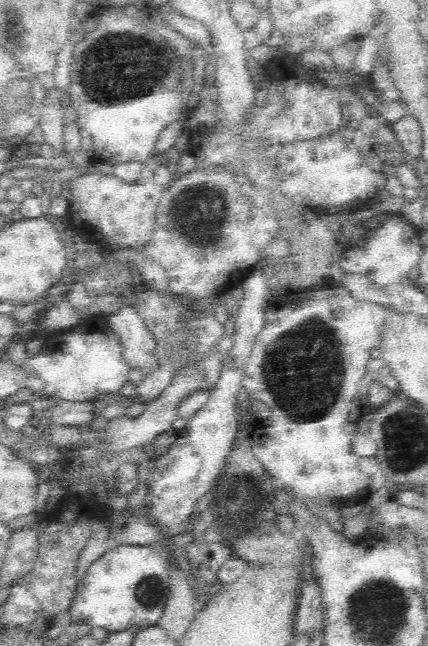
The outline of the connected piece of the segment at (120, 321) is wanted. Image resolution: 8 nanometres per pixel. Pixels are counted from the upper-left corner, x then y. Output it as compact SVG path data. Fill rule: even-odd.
M124 304L116 314L107 316L110 331L122 343L123 357L131 369L137 368L145 375L156 370L163 361L156 355L156 339L144 325L134 307Z

